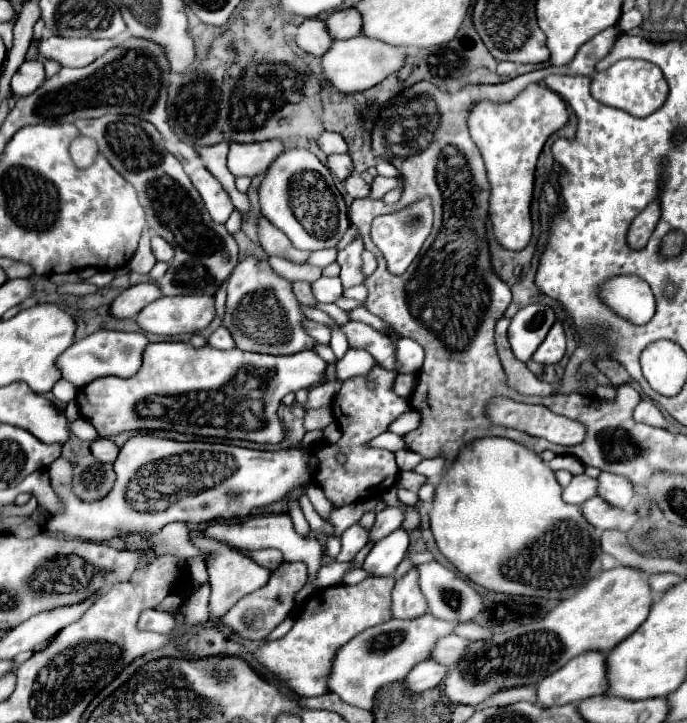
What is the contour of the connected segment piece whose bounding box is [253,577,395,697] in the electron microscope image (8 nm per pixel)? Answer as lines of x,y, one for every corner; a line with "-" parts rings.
367,577
353,587
337,585
321,589
321,593
309,597
291,631
277,641
263,643
253,651
253,659
263,671
275,675
291,693
299,697
317,697
327,693
327,675
335,651
357,633
391,619
393,585
393,577

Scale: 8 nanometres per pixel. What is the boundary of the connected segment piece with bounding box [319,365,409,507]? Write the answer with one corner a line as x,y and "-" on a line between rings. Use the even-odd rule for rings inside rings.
375,365
369,371
369,375
351,377
343,381
341,391
337,393
337,401
335,401
339,409
337,423
343,431
343,437
335,445
319,445
319,459
321,459
319,483
323,485
323,491
327,493
327,497
331,497
331,501
335,501
337,507
363,501
373,495
381,495
387,483
389,483
387,487
391,487
397,481
399,469
395,465
395,455
387,449
365,447
367,441
387,431
389,423
409,409
409,401
393,393
395,377
397,373
387,373
387,369
383,369
381,365
-
367,383
373,383
373,387
369,387
-
337,453
345,453
347,461
343,465
335,461

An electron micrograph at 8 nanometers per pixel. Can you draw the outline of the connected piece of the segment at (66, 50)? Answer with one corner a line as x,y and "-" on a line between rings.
49,37
39,41
39,59
57,61
61,67
83,67
101,57
107,49
111,49
115,41
111,39
65,39
65,37

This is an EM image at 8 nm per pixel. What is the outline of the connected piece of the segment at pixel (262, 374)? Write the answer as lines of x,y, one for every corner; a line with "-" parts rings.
183,341
149,343
143,353
143,365
135,377
101,377
79,389
77,403
83,419
91,421
101,437
111,437
121,431
139,429
167,429
191,433
201,437
227,437
247,439
255,443
281,443
283,425
279,423
277,409
281,399
299,389
311,389
323,381
327,363
313,350
304,350
289,357
273,357
261,353
247,353
241,349
219,351
209,345
195,349

